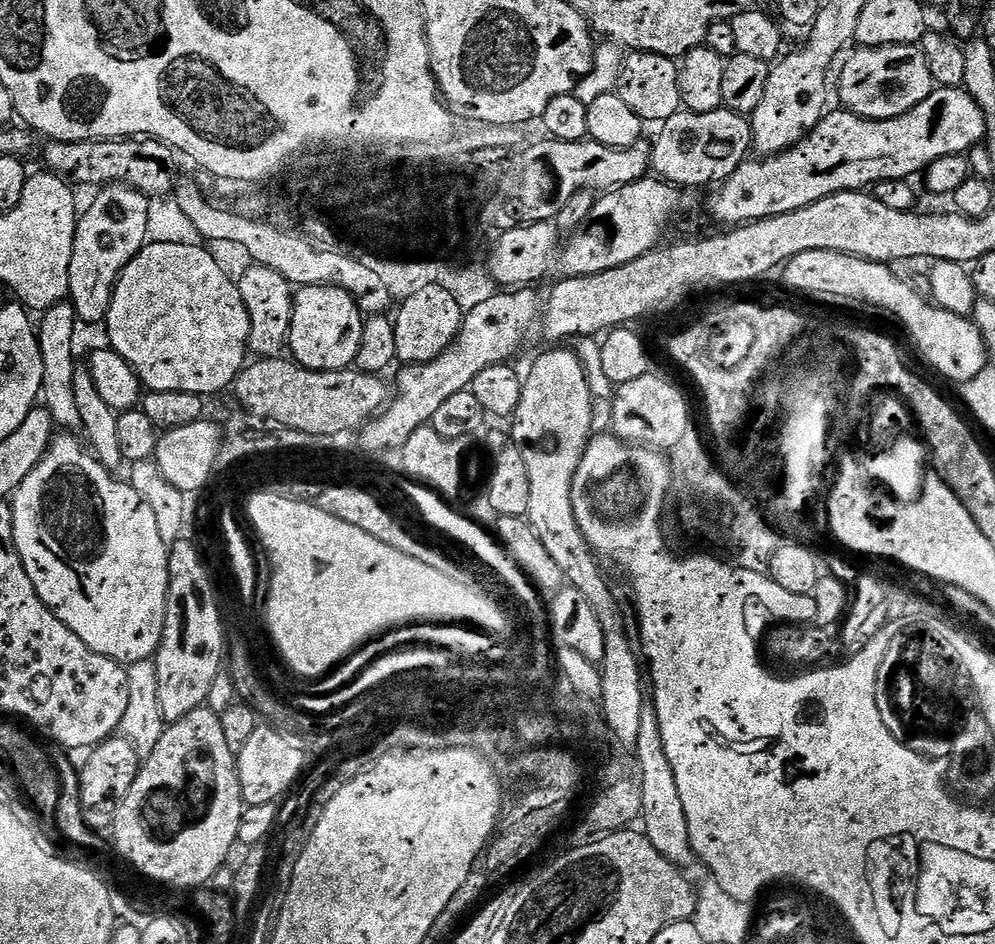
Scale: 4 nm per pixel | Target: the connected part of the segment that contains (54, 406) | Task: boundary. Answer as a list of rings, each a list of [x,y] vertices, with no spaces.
[[[64,301],[48,308],[41,315],[37,329],[43,364],[42,402],[50,412],[53,423],[68,432],[81,429],[81,418],[74,397],[74,370],[78,367],[77,361],[74,361],[76,328],[78,329],[76,309],[69,301]]]

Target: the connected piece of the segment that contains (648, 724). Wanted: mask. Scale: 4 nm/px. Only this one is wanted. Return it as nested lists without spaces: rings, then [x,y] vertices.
[[[645,706],[642,710],[642,726],[638,726],[638,738],[634,745],[636,760],[640,763],[640,776],[638,783],[642,794],[643,835],[668,859],[677,866],[685,866],[692,860],[692,847],[694,841],[688,823],[686,822],[686,810],[682,806],[682,794],[678,794],[678,782],[674,778],[674,770],[670,770],[670,758],[666,758],[666,752],[662,746],[662,734],[658,726],[656,710],[651,706]]]

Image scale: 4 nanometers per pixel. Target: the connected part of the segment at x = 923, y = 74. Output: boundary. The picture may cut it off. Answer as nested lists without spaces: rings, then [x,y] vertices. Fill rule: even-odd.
[[[911,44],[855,49],[856,53],[840,72],[840,100],[845,109],[855,116],[871,120],[894,118],[906,114],[934,91],[934,83],[927,58],[919,47]]]

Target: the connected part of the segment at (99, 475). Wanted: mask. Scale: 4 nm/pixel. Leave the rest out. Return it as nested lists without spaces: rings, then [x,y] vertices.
[[[60,434],[53,439],[44,451],[44,457],[26,474],[26,478],[16,487],[16,491],[10,500],[12,510],[12,529],[14,530],[14,542],[18,554],[22,558],[22,566],[34,582],[34,590],[38,598],[42,598],[45,606],[59,618],[64,625],[90,650],[98,654],[108,656],[112,660],[117,660],[125,666],[134,663],[140,663],[143,660],[152,660],[156,652],[160,649],[162,634],[164,633],[164,619],[166,618],[166,602],[168,601],[168,549],[169,545],[162,540],[161,532],[158,530],[157,519],[150,510],[150,506],[140,496],[138,490],[132,488],[130,483],[123,479],[115,480],[113,473],[107,468],[103,468],[96,457],[92,455],[87,447],[82,446],[75,440],[76,436],[72,434]]]

